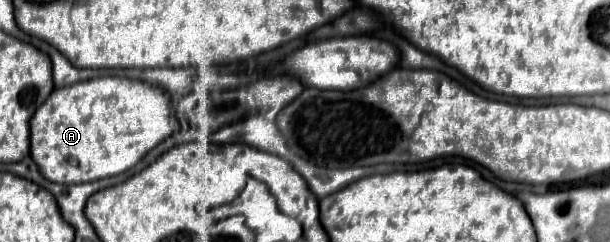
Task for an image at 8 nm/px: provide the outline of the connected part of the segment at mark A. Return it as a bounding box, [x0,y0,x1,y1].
[31,76,181,184]

